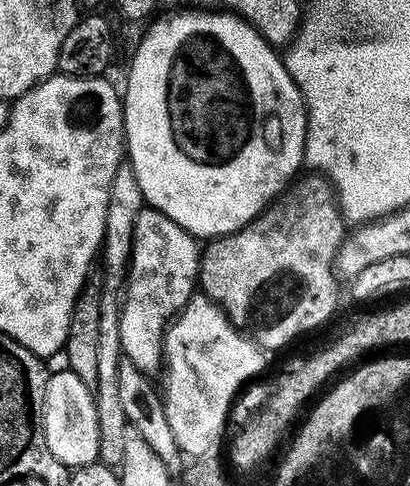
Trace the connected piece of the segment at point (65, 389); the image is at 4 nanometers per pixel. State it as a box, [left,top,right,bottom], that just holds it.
[42,369,99,468]

